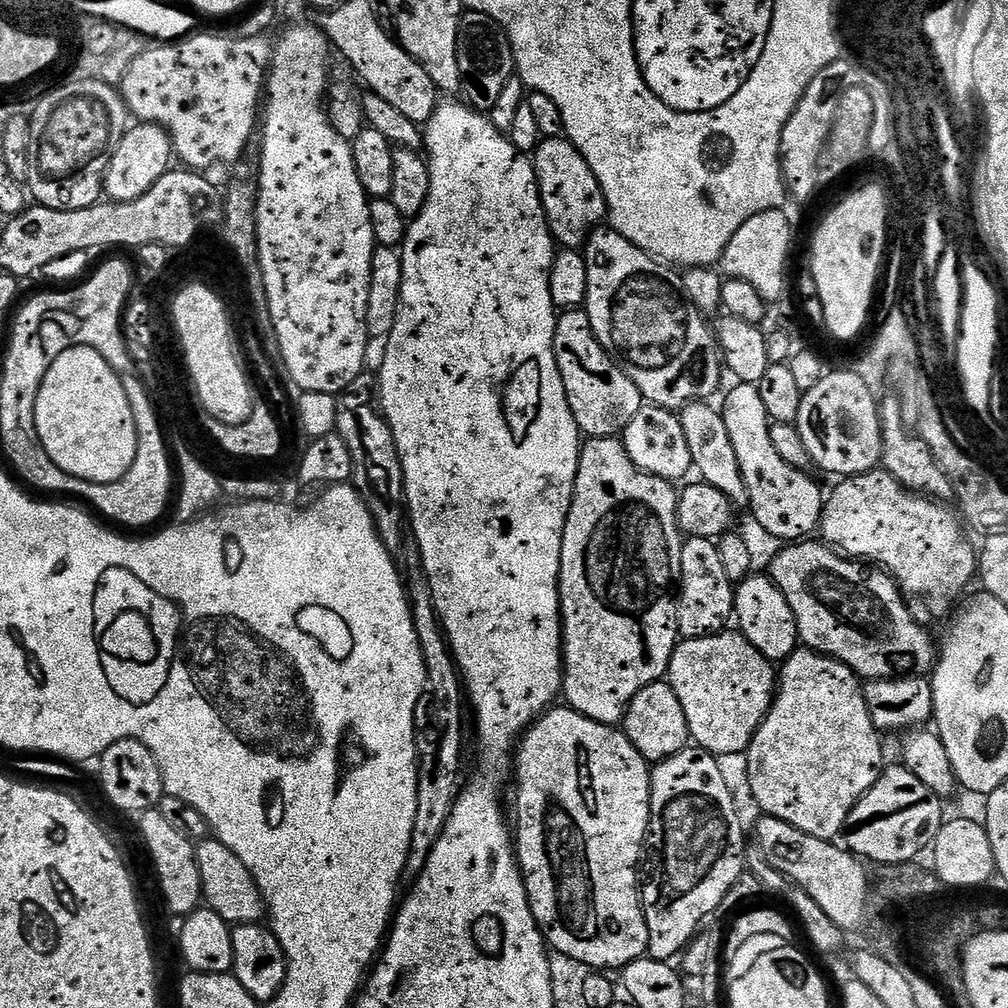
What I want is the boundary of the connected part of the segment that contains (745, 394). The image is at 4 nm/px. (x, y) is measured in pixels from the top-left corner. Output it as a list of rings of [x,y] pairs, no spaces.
[[[737,383],[736,388],[728,392],[724,400],[722,415],[726,422],[726,434],[730,434],[730,446],[734,446],[734,454],[742,472],[744,486],[748,491],[747,503],[752,504],[752,512],[756,520],[772,536],[784,540],[780,542],[800,542],[817,531],[820,526],[820,513],[824,510],[825,497],[820,496],[820,488],[807,475],[807,471],[790,466],[774,450],[774,442],[770,442],[770,421],[766,414],[766,406],[762,403],[762,396],[758,394],[756,385]]]

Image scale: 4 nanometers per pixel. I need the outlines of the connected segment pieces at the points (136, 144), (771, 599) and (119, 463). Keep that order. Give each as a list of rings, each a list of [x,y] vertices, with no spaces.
[[[133,123],[125,132],[122,142],[111,149],[110,155],[112,161],[104,176],[104,190],[107,199],[117,204],[129,204],[134,202],[134,198],[142,198],[142,194],[146,194],[146,190],[150,190],[158,178],[165,176],[174,164],[168,129],[159,124]]]
[[[753,574],[747,576],[741,584],[734,588],[734,620],[739,631],[756,649],[773,662],[783,662],[791,652],[795,652],[801,643],[798,622],[794,618],[794,610],[790,610],[790,602],[778,590],[771,575]]]
[[[86,345],[63,349],[55,359],[54,366],[50,366],[41,389],[38,390],[34,410],[38,438],[49,461],[58,465],[67,476],[77,476],[92,486],[118,482],[134,464],[136,453],[134,410],[130,410],[129,389],[120,381],[123,380],[121,373],[108,365],[102,351]]]

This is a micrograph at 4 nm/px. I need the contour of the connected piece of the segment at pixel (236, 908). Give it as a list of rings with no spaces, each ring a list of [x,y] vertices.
[[[215,838],[199,841],[195,845],[195,850],[203,903],[213,912],[217,912],[230,926],[263,921],[266,916],[264,897],[260,895],[250,870],[242,866],[242,858],[238,858],[234,850],[230,850],[222,841]]]

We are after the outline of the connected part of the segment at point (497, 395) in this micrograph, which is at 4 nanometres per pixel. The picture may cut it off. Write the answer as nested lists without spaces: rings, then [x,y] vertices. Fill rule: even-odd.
[[[448,98],[445,102],[437,103],[434,114],[423,125],[424,133],[423,151],[426,153],[428,162],[428,173],[430,174],[430,192],[426,194],[426,206],[422,206],[420,213],[411,217],[404,233],[404,242],[399,249],[402,258],[402,294],[398,302],[398,318],[394,318],[394,330],[386,337],[384,348],[384,361],[380,364],[378,371],[378,408],[385,420],[387,420],[392,436],[396,440],[396,449],[400,455],[400,465],[404,475],[404,498],[406,501],[406,516],[410,521],[410,532],[416,535],[416,544],[420,547],[420,556],[424,559],[423,579],[428,581],[432,591],[433,605],[436,608],[436,615],[439,617],[440,627],[443,629],[444,639],[447,641],[452,651],[452,659],[456,661],[458,675],[462,681],[463,691],[466,693],[466,700],[472,703],[472,708],[476,711],[476,736],[480,739],[480,760],[485,766],[494,772],[509,771],[510,760],[504,757],[504,752],[511,753],[514,745],[524,735],[525,731],[532,727],[533,722],[543,716],[549,708],[557,703],[564,687],[564,657],[562,655],[562,617],[560,614],[560,559],[562,558],[562,538],[564,537],[564,527],[566,518],[572,509],[572,495],[576,485],[576,475],[578,474],[578,462],[580,461],[580,449],[582,447],[582,433],[574,414],[570,410],[570,402],[566,398],[566,386],[562,386],[562,374],[558,370],[558,362],[554,354],[554,334],[556,333],[556,322],[558,319],[558,309],[556,303],[550,298],[550,270],[552,269],[552,257],[554,255],[554,241],[552,231],[548,228],[548,223],[544,217],[544,207],[540,201],[540,191],[536,185],[536,169],[533,161],[525,153],[519,152],[514,145],[508,141],[507,135],[499,132],[492,125],[491,119],[487,115],[481,114],[475,108],[469,108],[467,103],[461,102],[456,98]]]

